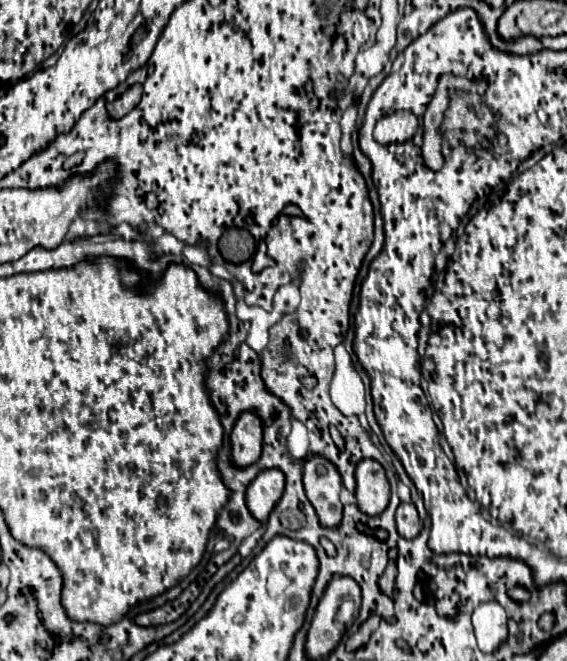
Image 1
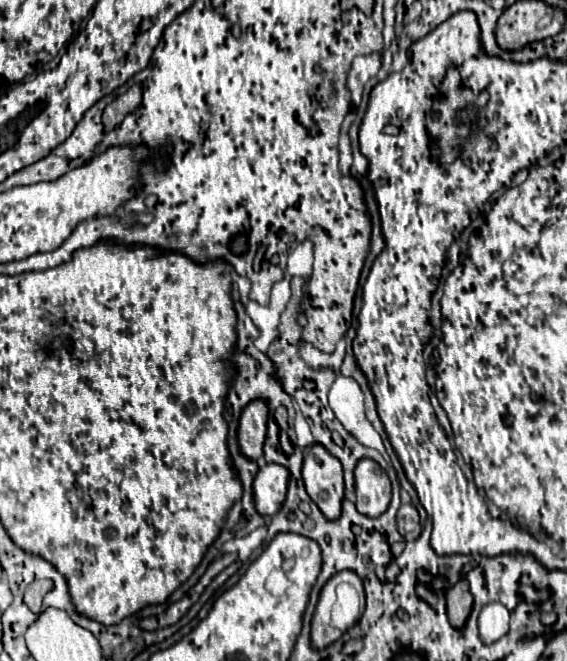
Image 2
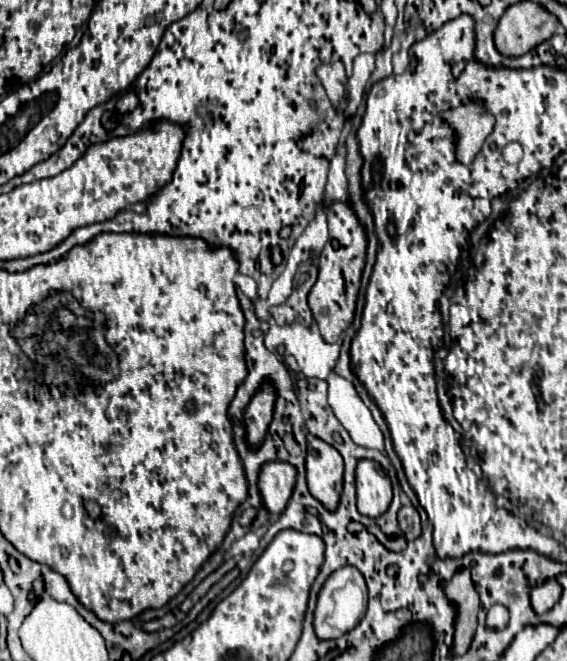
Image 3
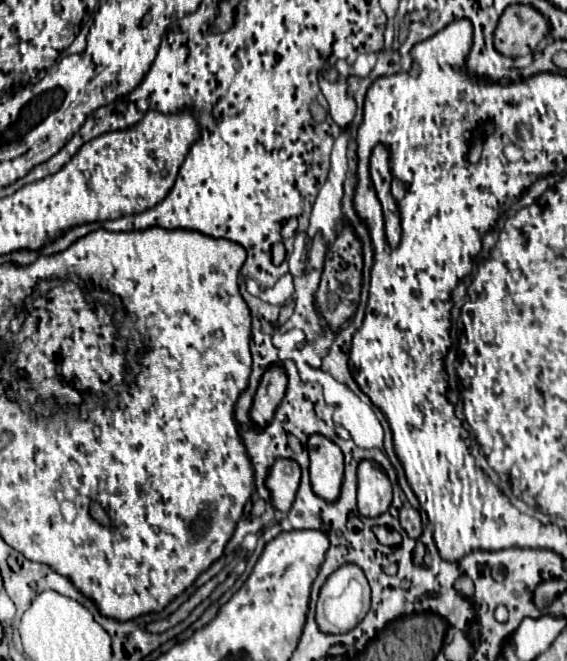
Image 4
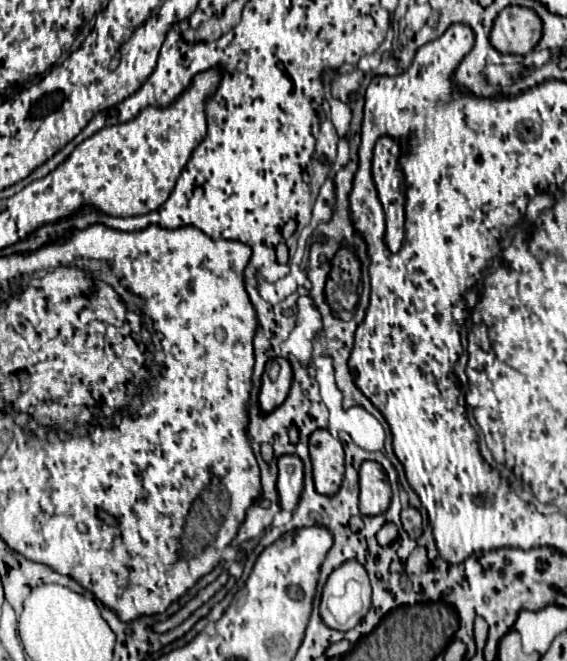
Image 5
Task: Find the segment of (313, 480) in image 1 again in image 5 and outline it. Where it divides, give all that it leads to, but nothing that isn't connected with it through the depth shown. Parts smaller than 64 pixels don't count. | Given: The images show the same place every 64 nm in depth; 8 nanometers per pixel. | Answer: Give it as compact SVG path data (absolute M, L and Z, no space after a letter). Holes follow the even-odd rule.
M316 430L310 434L310 458L316 490L320 494L336 494L344 478L342 442L328 430Z

